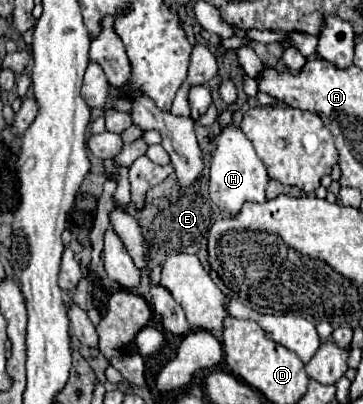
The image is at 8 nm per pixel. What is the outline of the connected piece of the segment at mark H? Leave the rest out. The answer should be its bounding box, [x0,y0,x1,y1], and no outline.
[209,126,269,214]

